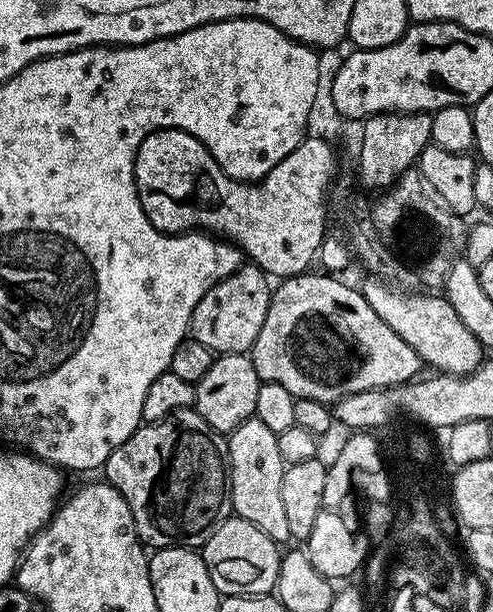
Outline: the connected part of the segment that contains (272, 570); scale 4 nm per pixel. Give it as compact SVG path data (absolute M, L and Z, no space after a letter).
M231 516L209 537L203 547L203 557L207 572L211 572L211 584L215 584L218 594L272 595L277 588L282 551L278 543L271 541L255 524L242 518Z

